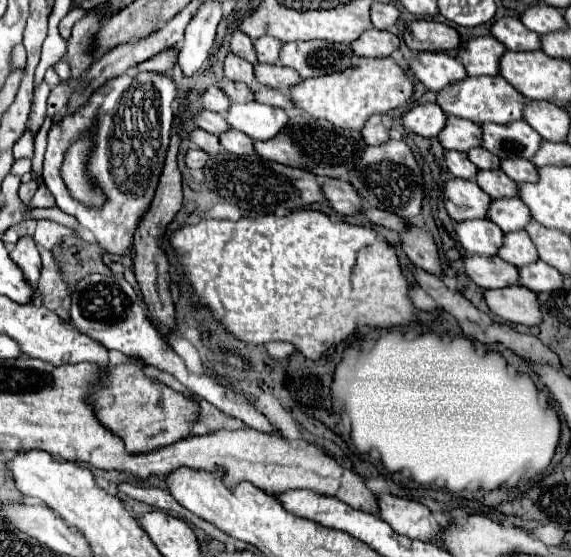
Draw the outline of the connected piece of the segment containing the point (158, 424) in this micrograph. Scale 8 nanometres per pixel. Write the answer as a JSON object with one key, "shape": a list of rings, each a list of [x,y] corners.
{"shape":[[[136,361],[112,367],[112,371],[92,387],[88,399],[94,403],[94,415],[100,425],[118,435],[124,441],[126,451],[132,455],[150,453],[188,437],[190,427],[198,419],[196,403],[186,399],[182,393],[148,379],[142,365]]]}

